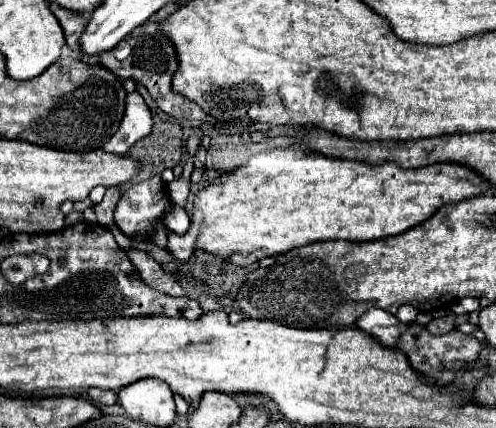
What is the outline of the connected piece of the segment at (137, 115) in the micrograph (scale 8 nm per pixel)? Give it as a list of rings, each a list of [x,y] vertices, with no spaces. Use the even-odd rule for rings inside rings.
[[[131,92],[125,98],[125,116],[119,124],[119,130],[103,146],[105,152],[125,154],[135,142],[145,138],[153,128],[151,112],[139,92]]]

